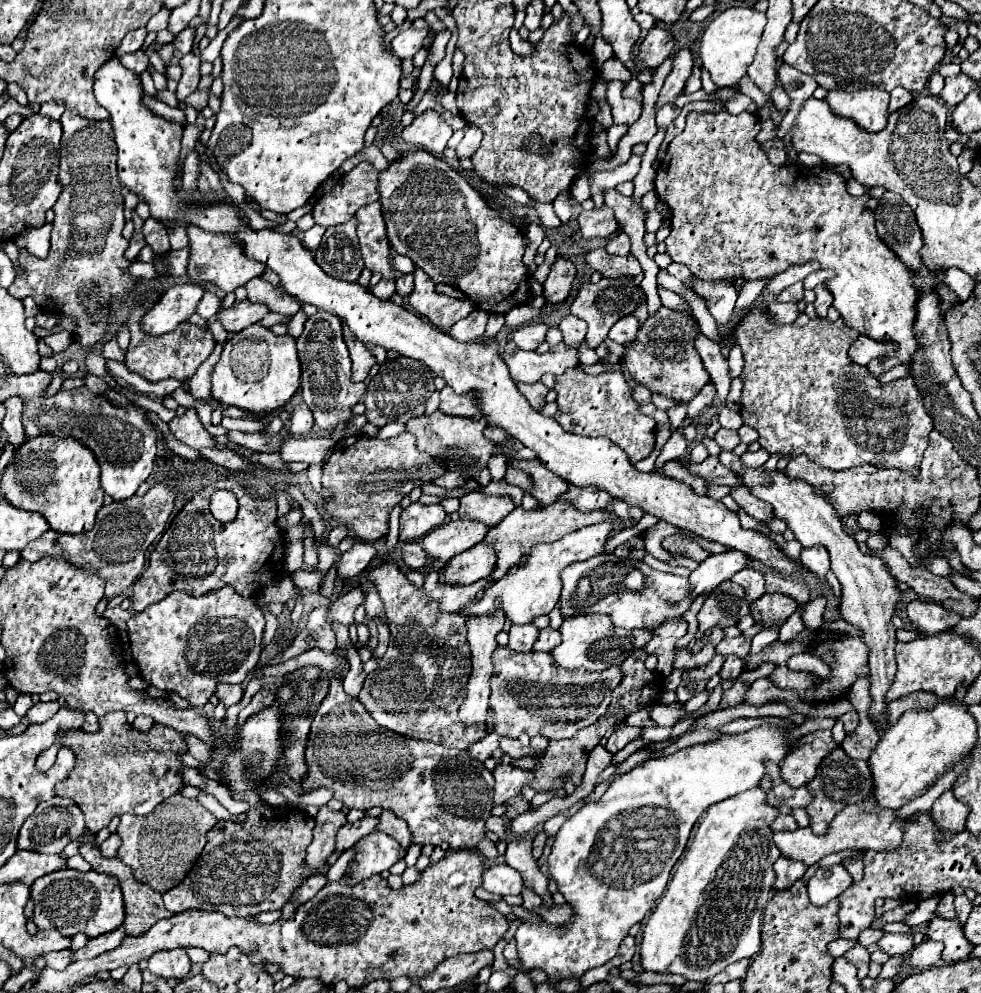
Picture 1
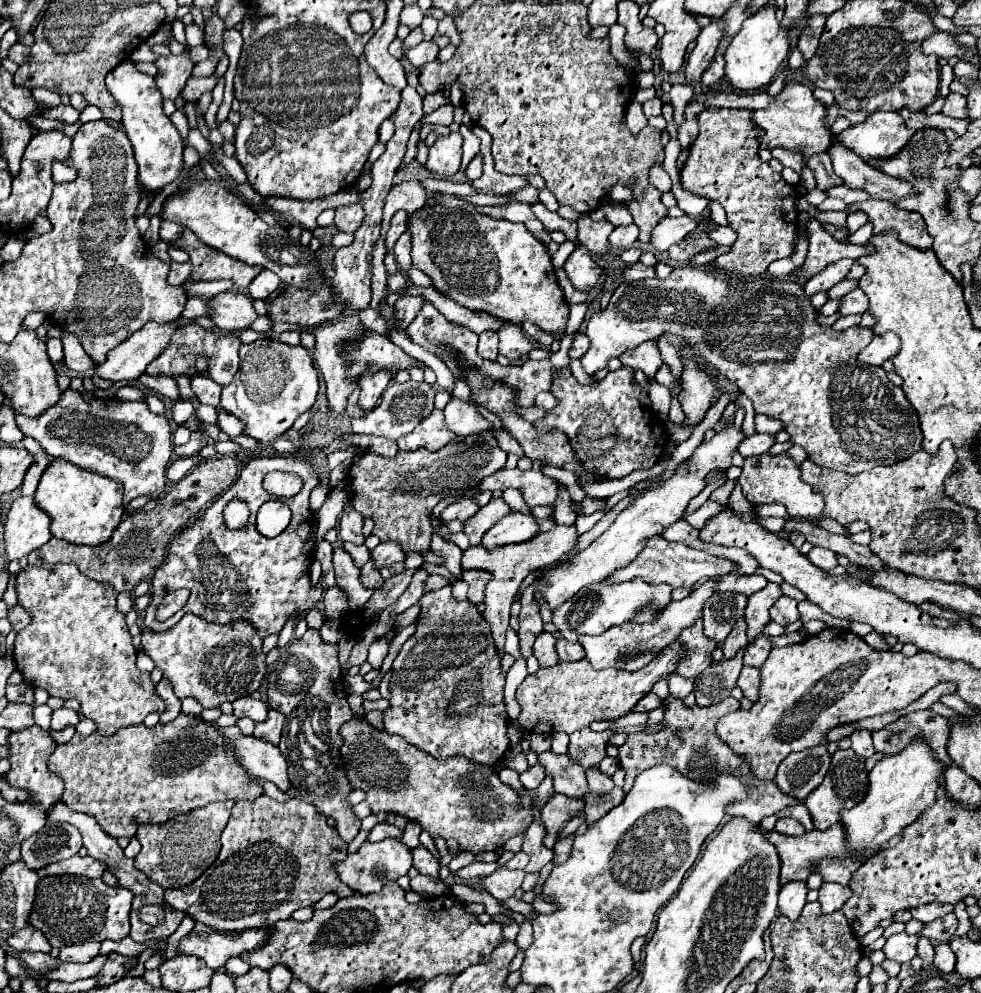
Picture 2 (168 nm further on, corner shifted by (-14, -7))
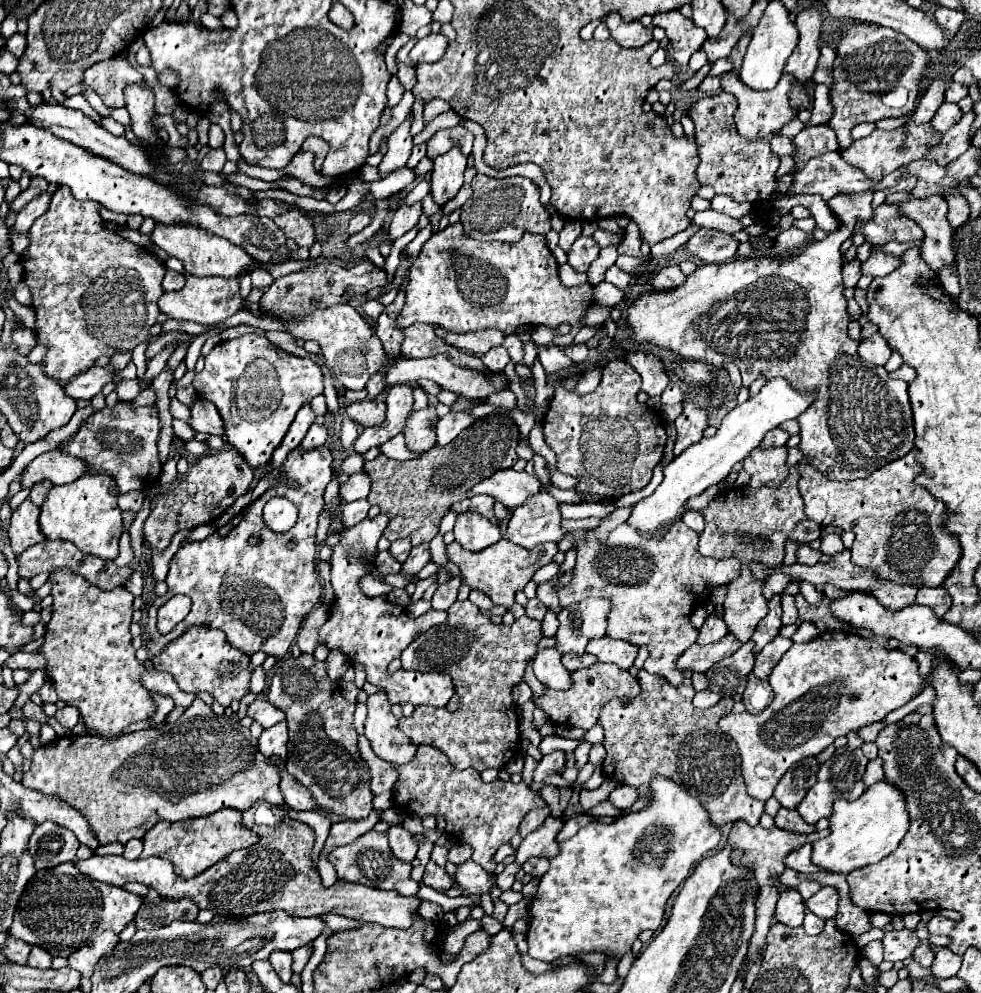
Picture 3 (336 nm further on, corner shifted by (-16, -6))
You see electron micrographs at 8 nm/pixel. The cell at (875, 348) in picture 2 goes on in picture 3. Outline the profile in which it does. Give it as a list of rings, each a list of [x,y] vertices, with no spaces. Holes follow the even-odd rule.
[[[876,332],[872,338],[860,342],[858,354],[860,354],[866,362],[872,362],[872,364],[876,364],[876,366],[884,366],[884,364],[888,362],[890,354],[892,354],[892,348],[888,346],[888,340]]]

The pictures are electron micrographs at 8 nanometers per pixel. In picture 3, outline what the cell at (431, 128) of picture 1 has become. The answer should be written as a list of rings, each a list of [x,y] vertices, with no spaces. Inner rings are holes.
[[[454,144],[446,154],[440,154],[434,160],[432,198],[436,200],[436,204],[446,204],[462,188],[466,160],[468,158],[460,152],[458,144]]]

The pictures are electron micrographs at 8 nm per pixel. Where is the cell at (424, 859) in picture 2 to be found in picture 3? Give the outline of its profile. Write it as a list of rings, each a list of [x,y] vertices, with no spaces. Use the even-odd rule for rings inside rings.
[[[428,862],[426,864],[426,870],[424,870],[424,880],[422,880],[424,884],[428,884],[428,886],[432,886],[434,890],[438,890],[438,892],[444,892],[444,890],[448,890],[450,886],[454,886],[454,880],[446,874],[446,870],[442,868],[442,866],[438,866],[436,862]]]

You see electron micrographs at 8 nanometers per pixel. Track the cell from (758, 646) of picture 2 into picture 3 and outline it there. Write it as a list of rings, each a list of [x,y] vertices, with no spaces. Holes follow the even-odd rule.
[[[776,636],[772,642],[768,642],[764,646],[764,650],[756,656],[756,664],[754,664],[754,676],[760,678],[760,680],[768,680],[768,674],[770,670],[778,664],[778,660],[782,658],[782,654],[790,648],[790,640],[788,638],[782,638],[782,636]]]

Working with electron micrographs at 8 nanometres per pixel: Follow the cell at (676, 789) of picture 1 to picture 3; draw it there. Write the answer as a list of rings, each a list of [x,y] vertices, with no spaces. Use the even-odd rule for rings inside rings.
[[[656,776],[652,778],[650,782],[650,800],[648,800],[648,806],[638,810],[638,812],[628,812],[628,814],[622,814],[620,818],[616,818],[614,822],[610,824],[602,824],[602,822],[590,822],[586,824],[582,830],[578,830],[576,836],[572,836],[570,840],[566,842],[560,842],[560,854],[550,858],[550,868],[548,872],[540,878],[540,886],[538,886],[538,892],[532,900],[532,906],[530,906],[530,924],[528,924],[528,954],[536,960],[544,960],[544,962],[554,962],[558,958],[564,958],[564,956],[578,956],[582,952],[602,952],[610,958],[620,958],[624,956],[630,948],[632,948],[632,942],[638,938],[638,934],[642,930],[656,930],[664,918],[664,908],[666,908],[666,902],[668,898],[672,896],[672,892],[684,882],[684,878],[690,874],[690,870],[698,864],[698,860],[702,860],[706,856],[708,850],[716,848],[718,842],[720,842],[720,828],[710,820],[710,814],[708,810],[696,802],[694,796],[690,796],[682,786],[678,786],[676,782],[672,782],[670,778],[664,778],[664,776]]]

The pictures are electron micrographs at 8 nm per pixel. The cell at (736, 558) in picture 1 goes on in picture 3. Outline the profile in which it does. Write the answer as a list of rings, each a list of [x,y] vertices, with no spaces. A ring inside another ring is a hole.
[[[608,636],[594,638],[588,642],[588,652],[594,654],[600,662],[612,662],[622,670],[628,670],[634,666],[634,660],[638,656],[638,646],[632,646],[632,642],[612,640]]]

